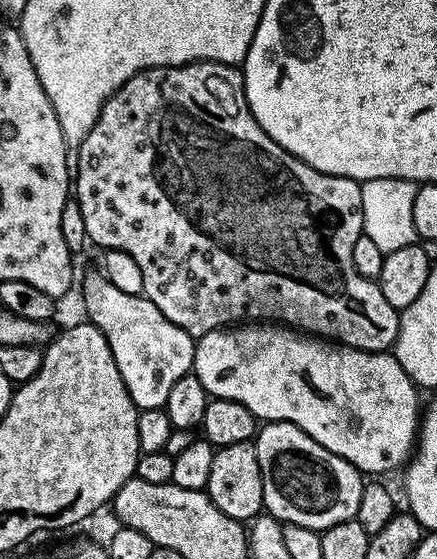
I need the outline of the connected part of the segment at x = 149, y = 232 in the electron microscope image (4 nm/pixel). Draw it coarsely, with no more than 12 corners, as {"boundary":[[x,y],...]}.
{"boundary":[[151,67],[73,167],[88,237],[192,337],[358,351],[360,180],[281,149],[243,72]]}

